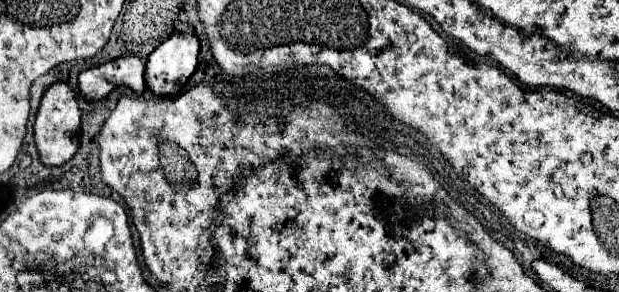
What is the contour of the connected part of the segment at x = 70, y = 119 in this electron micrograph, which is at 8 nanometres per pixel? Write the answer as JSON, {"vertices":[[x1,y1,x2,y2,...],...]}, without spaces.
{"vertices":[[56,83,52,85,40,101,38,113,36,113,36,121,34,121,34,141,40,153,40,161,46,167,58,167,64,165,66,161,70,161,74,157,74,153,80,147,80,109,74,97,74,91,70,85,66,83]]}

